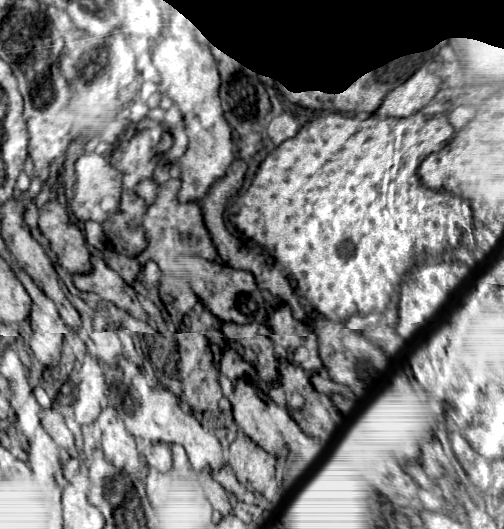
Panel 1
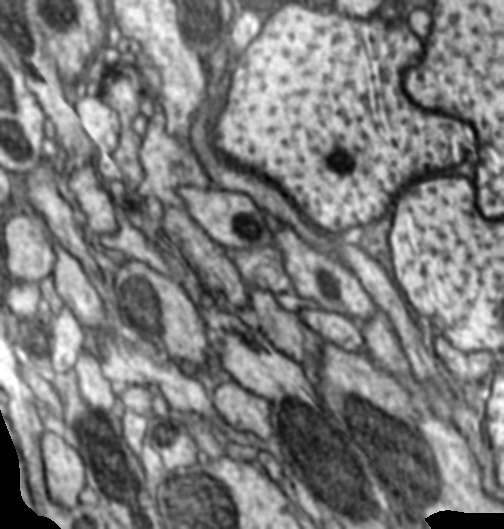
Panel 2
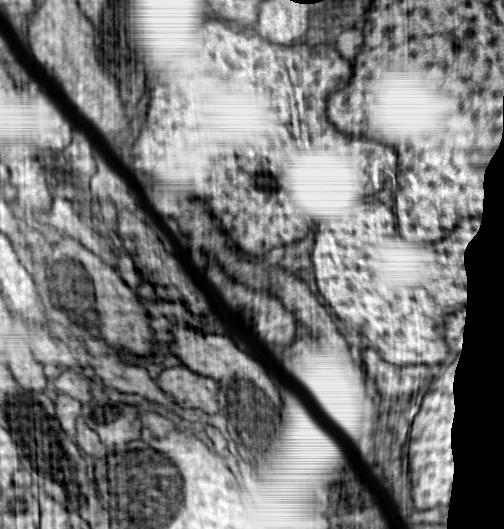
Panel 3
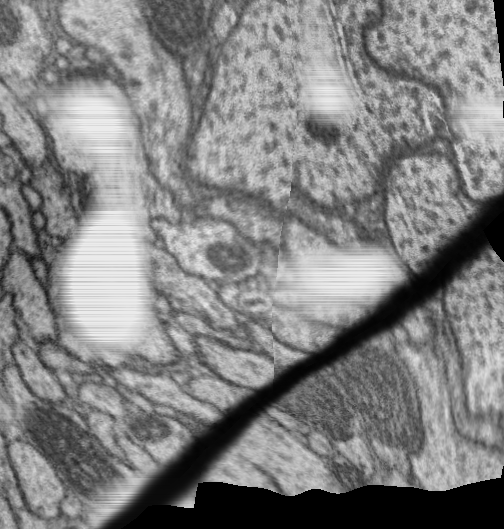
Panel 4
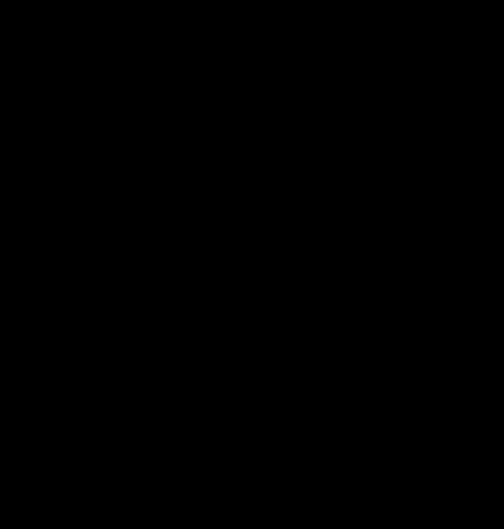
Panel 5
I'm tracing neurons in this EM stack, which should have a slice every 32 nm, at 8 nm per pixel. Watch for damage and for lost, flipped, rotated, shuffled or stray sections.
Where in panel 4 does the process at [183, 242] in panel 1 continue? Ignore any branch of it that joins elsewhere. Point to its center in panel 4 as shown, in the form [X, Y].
[140, 198]

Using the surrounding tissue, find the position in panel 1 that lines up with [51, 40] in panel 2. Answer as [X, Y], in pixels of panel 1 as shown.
[74, 96]

